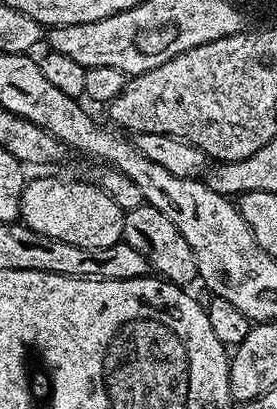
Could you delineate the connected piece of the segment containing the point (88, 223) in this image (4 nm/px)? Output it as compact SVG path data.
M37 177L26 180L21 196L20 220L31 231L75 243L75 247L111 247L122 240L123 219L126 210L111 199L96 183L64 181L61 177Z

